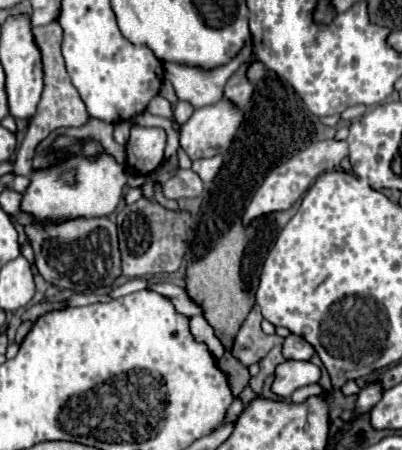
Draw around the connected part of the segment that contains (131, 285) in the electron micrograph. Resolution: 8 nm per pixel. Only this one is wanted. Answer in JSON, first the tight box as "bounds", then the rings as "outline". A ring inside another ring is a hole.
{"bounds":[110,278,148,298],"outline":[[[136,278],[136,280],[130,280],[130,282],[126,282],[124,286],[120,286],[120,288],[112,290],[112,292],[110,292],[110,296],[112,296],[112,298],[120,298],[120,296],[126,296],[126,294],[132,294],[132,292],[144,290],[146,286],[148,286],[148,284],[146,284],[146,280]]]}

